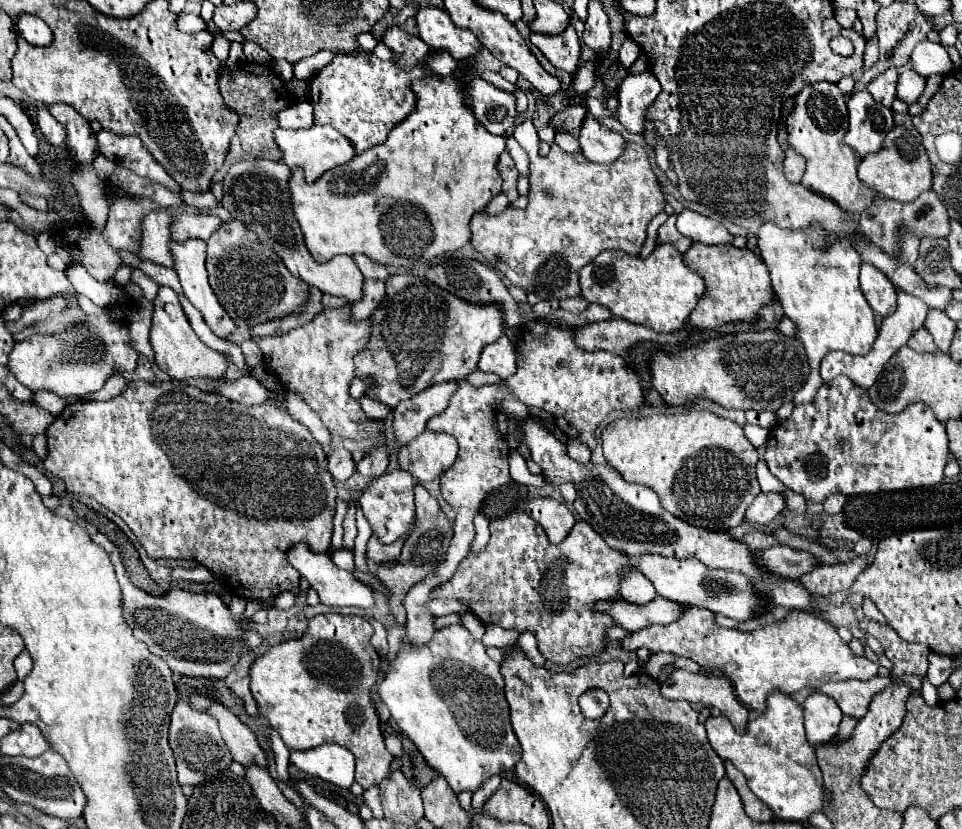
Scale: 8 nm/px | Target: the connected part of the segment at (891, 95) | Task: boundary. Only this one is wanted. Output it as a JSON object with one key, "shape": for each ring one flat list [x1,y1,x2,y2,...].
{"shape":[[887,69,887,71,883,71,879,77,875,77,875,79,867,85,867,89,869,89,869,93,873,95,873,99,875,99,877,103,883,103,885,107,891,107,891,103,893,103,895,97,897,97,897,93,895,93,895,89,897,89,897,79,899,79,897,69]]}

